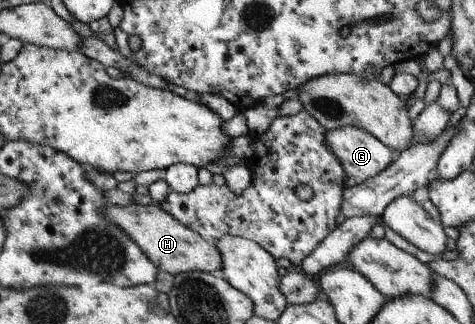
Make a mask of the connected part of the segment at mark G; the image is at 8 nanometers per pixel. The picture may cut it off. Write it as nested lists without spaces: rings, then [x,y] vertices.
[[[345,125],[342,128],[334,128],[332,131],[325,130],[323,137],[324,145],[334,154],[341,165],[343,172],[353,177],[353,183],[359,184],[369,180],[380,173],[394,158],[395,153],[388,149],[381,141],[373,135],[365,132],[361,127]]]

